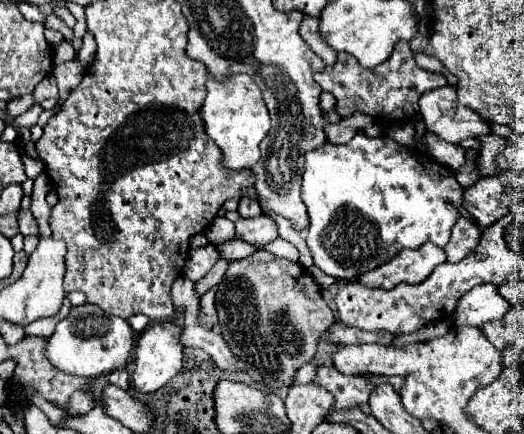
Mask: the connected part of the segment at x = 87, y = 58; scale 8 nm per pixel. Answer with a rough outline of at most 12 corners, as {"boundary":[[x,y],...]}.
{"boundary":[[89,31],[83,37],[83,45],[76,59],[87,68],[96,52],[94,37]]}

